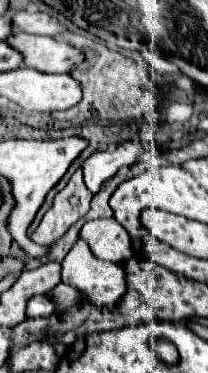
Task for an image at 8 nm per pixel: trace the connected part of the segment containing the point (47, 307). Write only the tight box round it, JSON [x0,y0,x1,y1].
[27,296,55,318]

